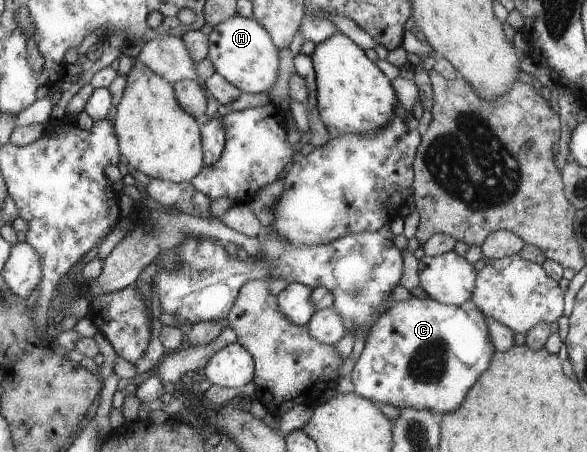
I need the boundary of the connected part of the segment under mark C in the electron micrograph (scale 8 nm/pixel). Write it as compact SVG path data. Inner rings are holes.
M411 296L407 300L393 302L375 319L349 377L353 392L369 401L397 408L429 409L445 415L454 412L462 404L466 393L490 367L495 352L486 317L473 301L469 299L461 305L445 305L429 297L418 299Z

